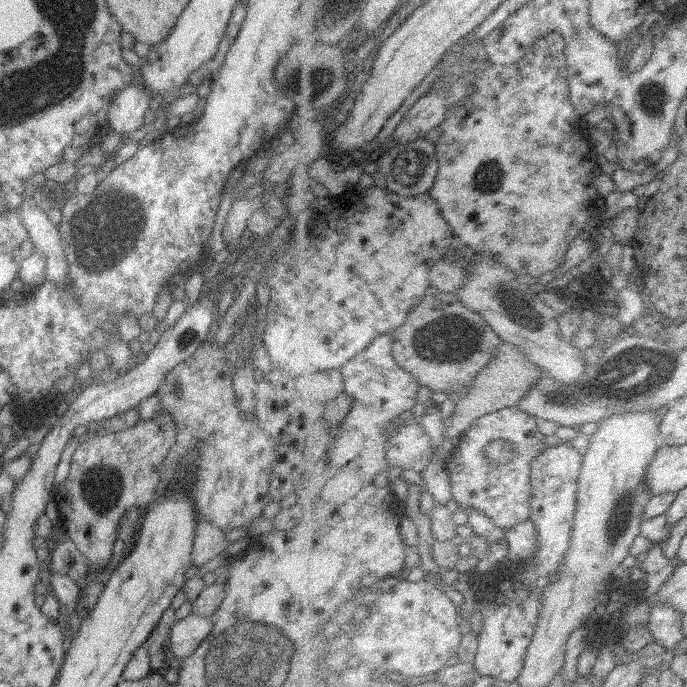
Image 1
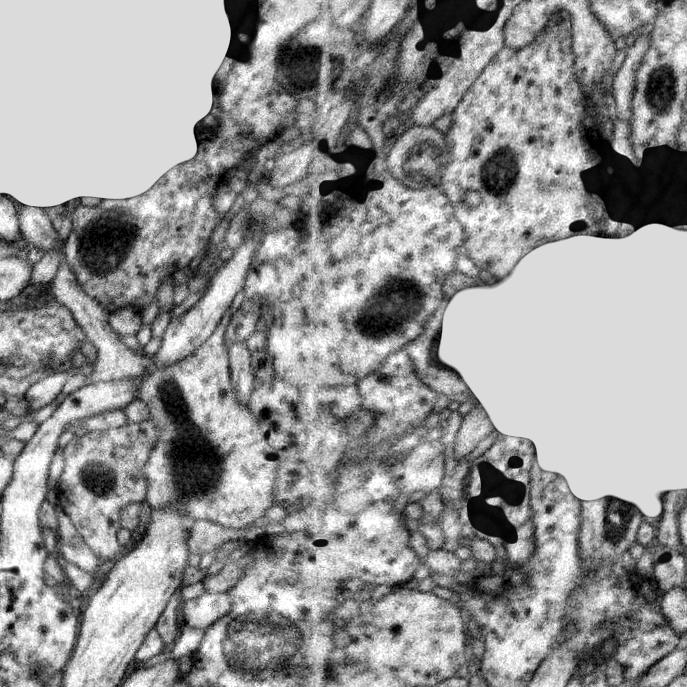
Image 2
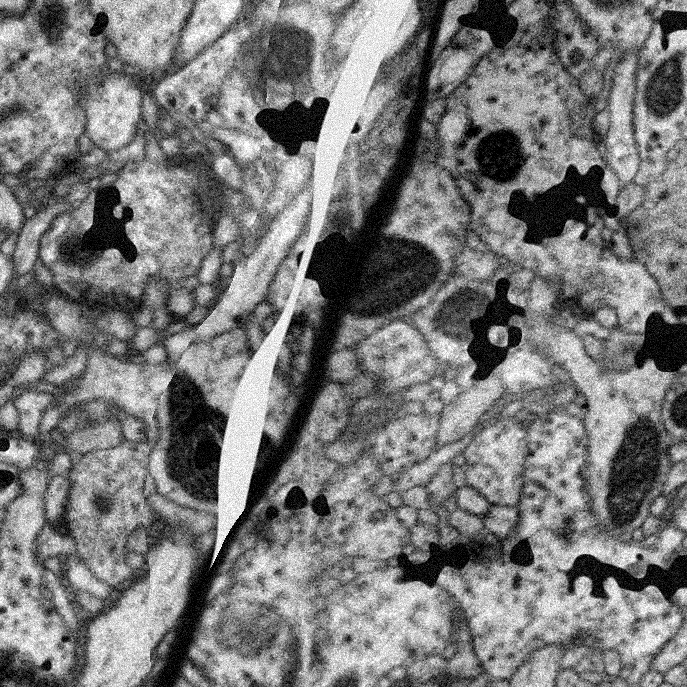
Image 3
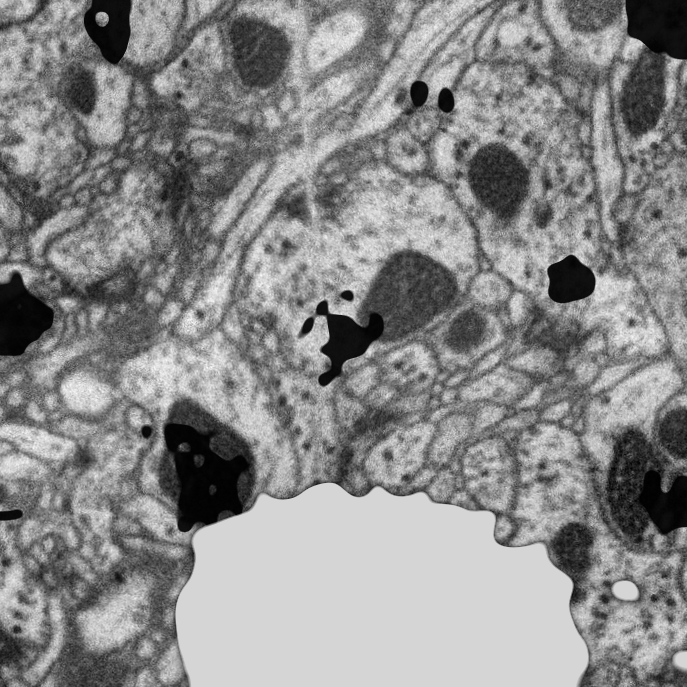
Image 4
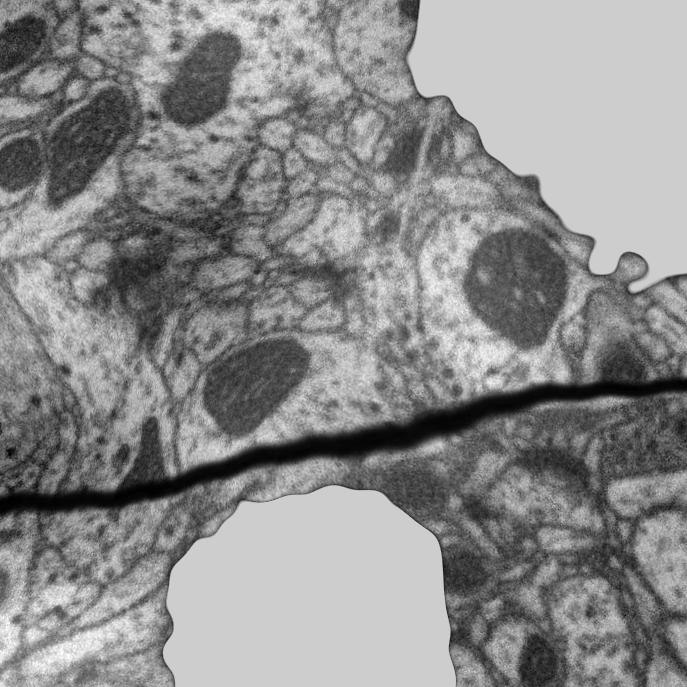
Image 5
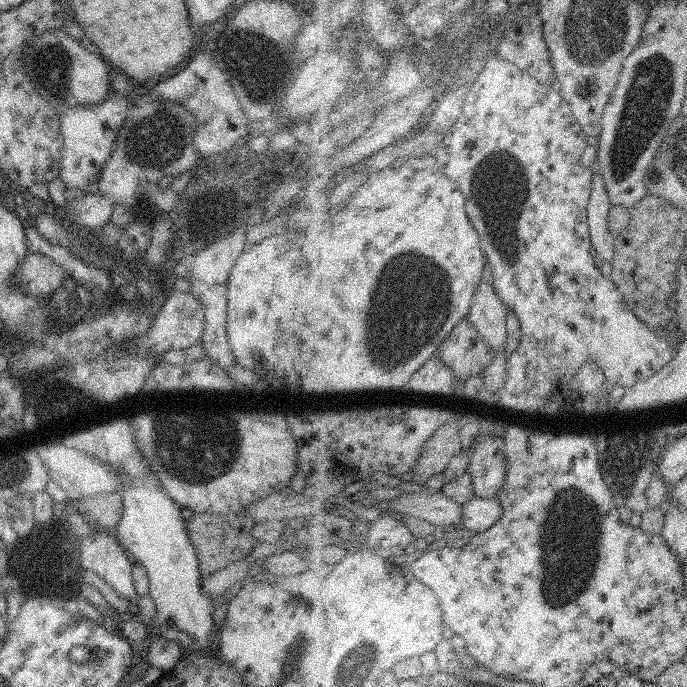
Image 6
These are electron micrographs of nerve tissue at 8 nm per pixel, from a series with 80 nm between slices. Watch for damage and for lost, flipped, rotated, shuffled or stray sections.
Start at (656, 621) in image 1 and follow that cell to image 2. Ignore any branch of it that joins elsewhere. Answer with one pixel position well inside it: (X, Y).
(677, 606)

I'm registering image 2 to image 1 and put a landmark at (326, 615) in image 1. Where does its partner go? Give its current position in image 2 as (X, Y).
(336, 612)

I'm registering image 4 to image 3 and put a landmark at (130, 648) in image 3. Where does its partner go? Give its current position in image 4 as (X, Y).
(110, 626)

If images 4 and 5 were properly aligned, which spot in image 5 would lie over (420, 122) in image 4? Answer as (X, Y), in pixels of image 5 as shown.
(178, 525)

